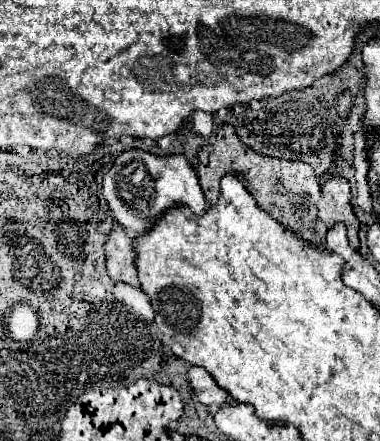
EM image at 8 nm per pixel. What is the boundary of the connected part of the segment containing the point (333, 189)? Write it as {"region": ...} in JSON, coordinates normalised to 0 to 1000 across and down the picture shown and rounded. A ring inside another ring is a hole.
{"region":[[[874,401],[842,424],[842,451],[826,460],[826,478],[837,478],[837,501],[853,510],[853,519],[868,519],[884,506],[905,506],[916,519],[921,556],[942,569],[942,519],[947,506],[926,478],[921,465],[921,420],[900,401]]]}

